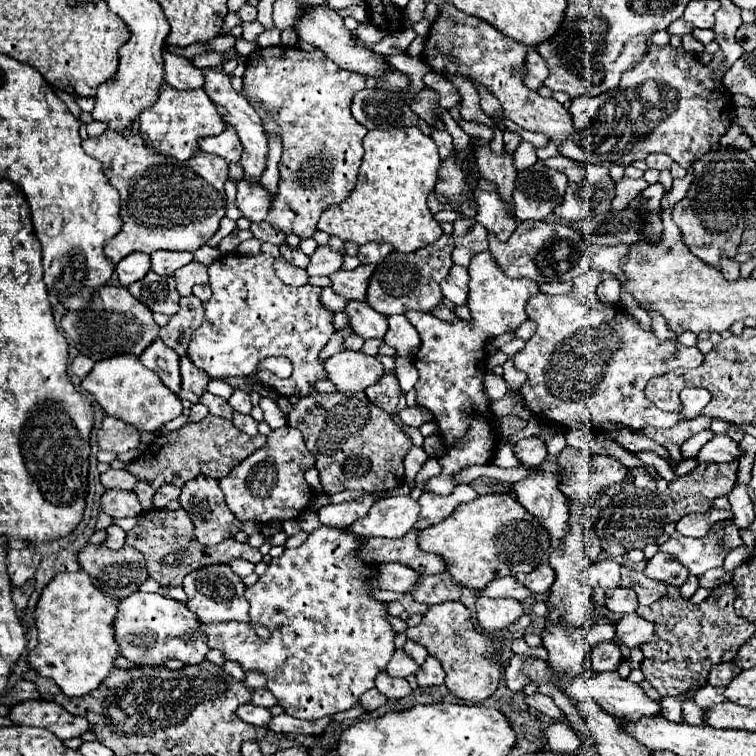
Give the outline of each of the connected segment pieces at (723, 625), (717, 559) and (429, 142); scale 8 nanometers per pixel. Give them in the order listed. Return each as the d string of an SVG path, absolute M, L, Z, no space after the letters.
M727 584L713 590L713 594L701 604L693 604L681 596L679 588L671 586L665 596L651 606L639 606L637 614L657 626L653 640L641 646L645 656L641 662L641 672L661 696L681 696L687 690L703 686L709 678L711 666L731 662L739 646L751 638L755 626L745 622L745 618L737 616L733 610L737 596L737 590Z
M733 524L717 530L715 534L705 534L703 538L689 538L673 532L671 540L659 546L659 552L673 556L689 570L689 574L701 576L709 568L723 564L725 552L721 552L721 546L725 546L727 550L735 550L737 546L741 546L739 530Z
M413 126L403 130L371 130L363 142L365 156L355 190L343 204L321 214L319 230L359 246L367 242L387 242L403 254L433 244L443 234L427 206L427 196L435 188L437 168L441 164L433 138Z

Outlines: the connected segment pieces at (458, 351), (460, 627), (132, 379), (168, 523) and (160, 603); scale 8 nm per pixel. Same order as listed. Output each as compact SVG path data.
M481 252L475 254L475 258L469 264L469 296L467 296L467 308L471 310L471 320L455 320L455 322L443 322L439 318L435 318L429 312L413 312L409 310L405 316L407 320L415 326L415 330L419 332L421 338L421 348L415 354L415 368L419 372L419 380L415 384L415 392L417 392L417 404L427 408L433 416L435 422L439 424L439 434L445 440L445 454L439 458L441 464L441 474L437 478L429 478L425 482L425 490L433 492L437 496L447 496L451 494L451 490L455 488L453 476L467 468L469 464L487 464L491 462L499 438L497 438L497 422L495 418L491 418L491 408L489 408L489 398L485 394L483 388L483 360L485 357L484 346L487 340L507 334L507 332L515 332L523 322L525 322L525 304L531 296L535 296L539 292L539 284L531 282L527 278L521 280L513 280L507 278L503 274L503 270L499 270L499 266L495 266L495 262L491 262L489 252Z
M443 602L431 606L423 614L421 624L407 630L407 638L423 644L431 656L435 656L445 670L445 686L461 700L483 702L489 698L501 680L501 666L497 664L499 644L495 636L479 634L469 618L469 610L461 602Z
M131 354L99 360L87 378L83 378L81 388L95 398L107 416L119 418L141 432L155 432L181 414L181 400L171 390L167 390L163 382L159 382L155 372L147 370L139 358Z
M183 508L179 510L147 510L139 516L139 522L135 528L127 532L127 544L137 548L143 554L149 578L159 582L161 586L181 586L181 580L197 568L209 566L209 564L225 564L231 558L245 558L253 564L261 562L263 554L243 542L237 542L233 538L223 540L215 546L203 546L195 540L195 534L191 530L191 520L187 518L187 512Z
M135 592L135 594L125 596L119 602L113 630L115 630L115 642L119 644L119 654L123 658L127 658L129 662L133 662L135 666L161 666L163 660L169 660L169 658L181 660L183 664L201 664L205 654L209 652L207 638L203 638L203 634L199 634L199 620L195 618L195 614L191 614L187 604L175 602L161 594Z

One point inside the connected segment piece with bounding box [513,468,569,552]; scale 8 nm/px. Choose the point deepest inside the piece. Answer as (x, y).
(538, 494)

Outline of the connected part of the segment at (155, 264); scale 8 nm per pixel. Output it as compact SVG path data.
M159 250L151 254L151 270L159 276L173 276L175 270L183 268L193 260L193 254L190 252L167 252Z

